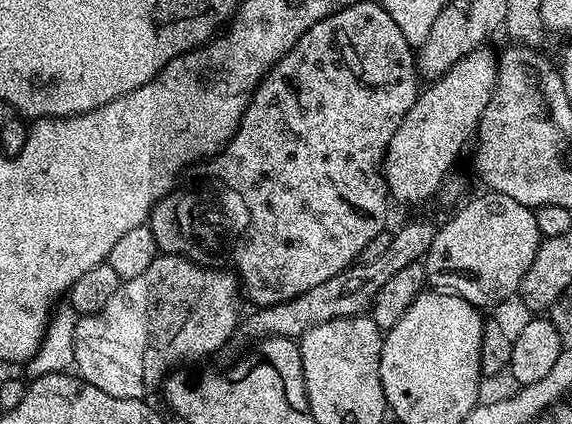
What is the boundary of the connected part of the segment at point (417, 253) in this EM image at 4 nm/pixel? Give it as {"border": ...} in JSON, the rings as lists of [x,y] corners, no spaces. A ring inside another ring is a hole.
{"border":[[[414,220],[402,229],[395,231],[391,238],[391,246],[385,251],[382,258],[374,262],[358,262],[336,274],[336,278],[328,278],[328,282],[320,282],[320,286],[312,286],[304,294],[288,302],[273,304],[267,308],[255,307],[250,317],[243,319],[236,329],[237,339],[257,342],[268,336],[289,336],[300,338],[312,326],[320,326],[324,322],[332,322],[336,318],[348,318],[369,313],[372,301],[380,289],[396,275],[404,266],[419,263],[425,257],[427,250],[434,241],[435,225],[430,225],[426,220]]]}

